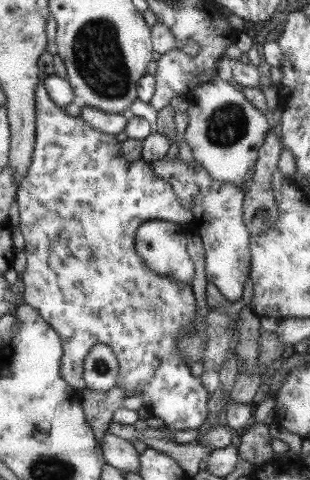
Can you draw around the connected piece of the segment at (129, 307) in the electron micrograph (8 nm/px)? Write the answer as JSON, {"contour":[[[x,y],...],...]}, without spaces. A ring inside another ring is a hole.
{"contour":[[[40,82],[36,92],[37,103],[37,118],[35,152],[32,158],[32,164],[28,166],[28,174],[24,176],[23,182],[20,182],[17,187],[16,202],[20,210],[19,228],[26,240],[26,247],[23,252],[28,259],[26,270],[22,274],[22,282],[24,283],[23,299],[24,302],[32,308],[35,308],[39,314],[58,332],[59,338],[63,344],[62,358],[62,375],[71,387],[80,392],[85,388],[86,382],[83,379],[83,366],[86,364],[87,356],[91,350],[100,344],[107,345],[114,350],[114,354],[118,356],[121,372],[119,374],[118,388],[126,390],[126,396],[132,394],[140,394],[140,398],[144,400],[143,406],[148,408],[148,412],[160,420],[164,420],[165,426],[170,431],[175,430],[196,430],[203,425],[207,419],[208,404],[210,396],[202,385],[200,377],[194,377],[190,371],[190,366],[186,362],[186,357],[181,351],[179,337],[183,333],[188,333],[188,330],[194,330],[196,324],[196,298],[192,292],[192,286],[173,282],[171,279],[158,275],[152,271],[142,257],[138,257],[135,250],[135,239],[138,228],[148,221],[166,221],[171,223],[179,223],[186,227],[191,227],[194,215],[191,210],[187,210],[182,206],[182,202],[175,193],[175,188],[170,182],[166,182],[162,176],[156,174],[156,170],[152,167],[152,163],[148,163],[143,159],[128,162],[120,156],[120,142],[116,139],[116,135],[104,134],[103,131],[96,130],[91,123],[84,121],[82,117],[72,117],[65,108],[60,107],[48,94],[44,82]]]}

